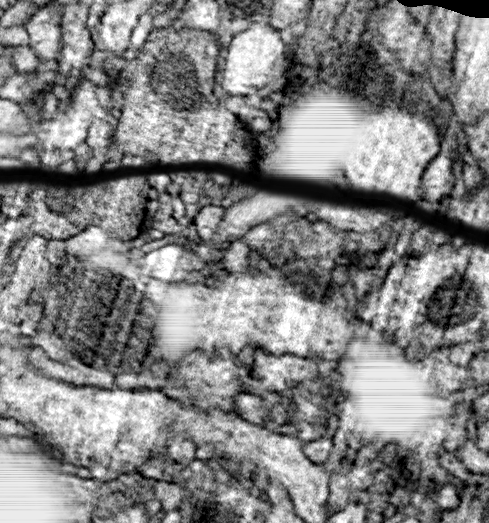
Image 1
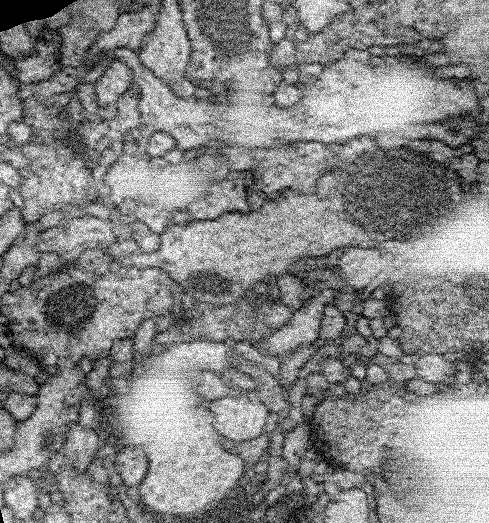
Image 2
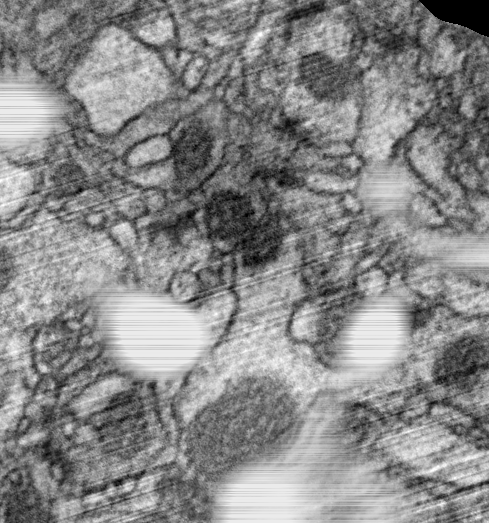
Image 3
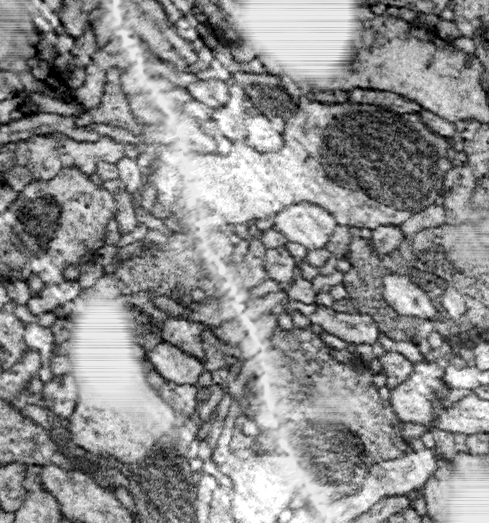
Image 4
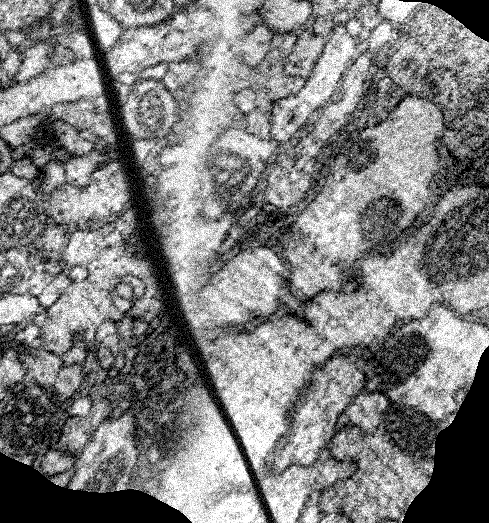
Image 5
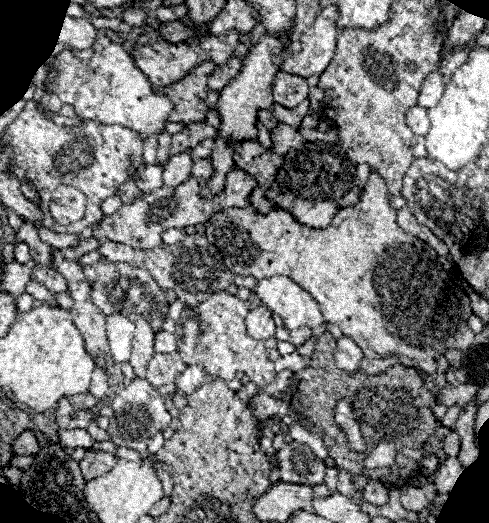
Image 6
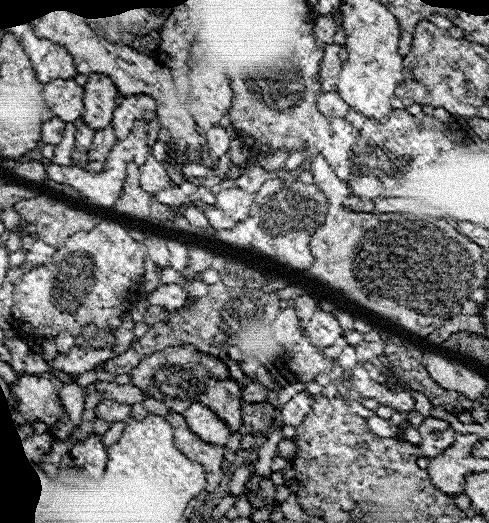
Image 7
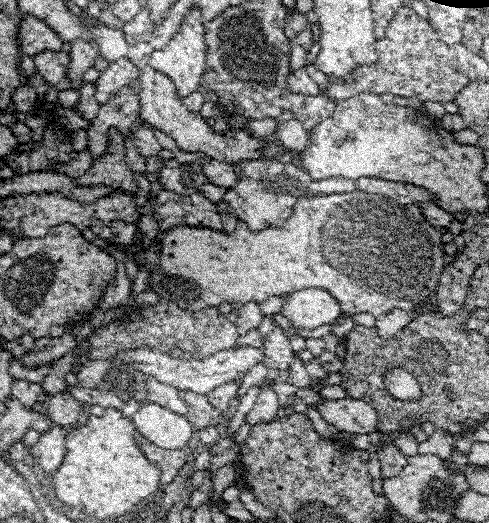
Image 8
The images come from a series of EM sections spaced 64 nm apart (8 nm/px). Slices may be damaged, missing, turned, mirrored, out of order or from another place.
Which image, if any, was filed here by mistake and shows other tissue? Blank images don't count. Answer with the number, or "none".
5

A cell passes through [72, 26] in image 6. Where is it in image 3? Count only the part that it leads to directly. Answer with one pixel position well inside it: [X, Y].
[446, 61]

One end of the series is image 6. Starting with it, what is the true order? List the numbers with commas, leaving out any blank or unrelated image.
6, 3, 7, 4, 8, 1, 2

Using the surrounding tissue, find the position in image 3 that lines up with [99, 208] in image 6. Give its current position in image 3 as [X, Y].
[273, 109]

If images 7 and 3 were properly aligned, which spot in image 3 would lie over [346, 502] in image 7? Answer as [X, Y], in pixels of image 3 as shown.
[24, 253]

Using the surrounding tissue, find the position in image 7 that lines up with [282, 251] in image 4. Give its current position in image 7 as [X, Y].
[329, 314]

